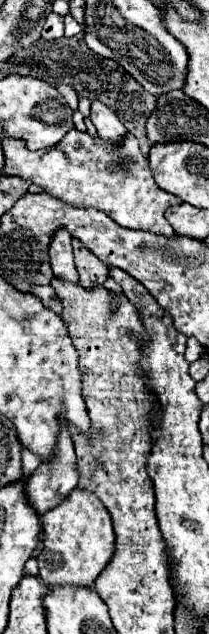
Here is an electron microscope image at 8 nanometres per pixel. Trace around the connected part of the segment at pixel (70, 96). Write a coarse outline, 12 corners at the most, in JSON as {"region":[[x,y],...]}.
{"region":[[56,84],[56,90],[64,96],[64,100],[78,108],[78,94],[74,88],[66,84]]}

